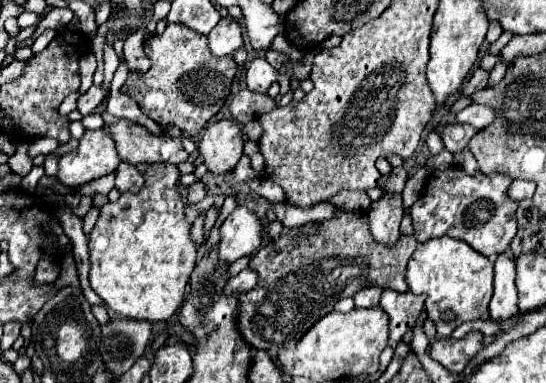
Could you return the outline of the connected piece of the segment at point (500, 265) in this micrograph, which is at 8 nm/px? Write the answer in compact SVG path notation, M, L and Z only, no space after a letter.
M506 253L496 257L494 263L494 295L490 301L488 317L494 323L504 323L506 319L518 315L518 299L516 299L516 285L514 285L516 269L512 265L512 257Z

